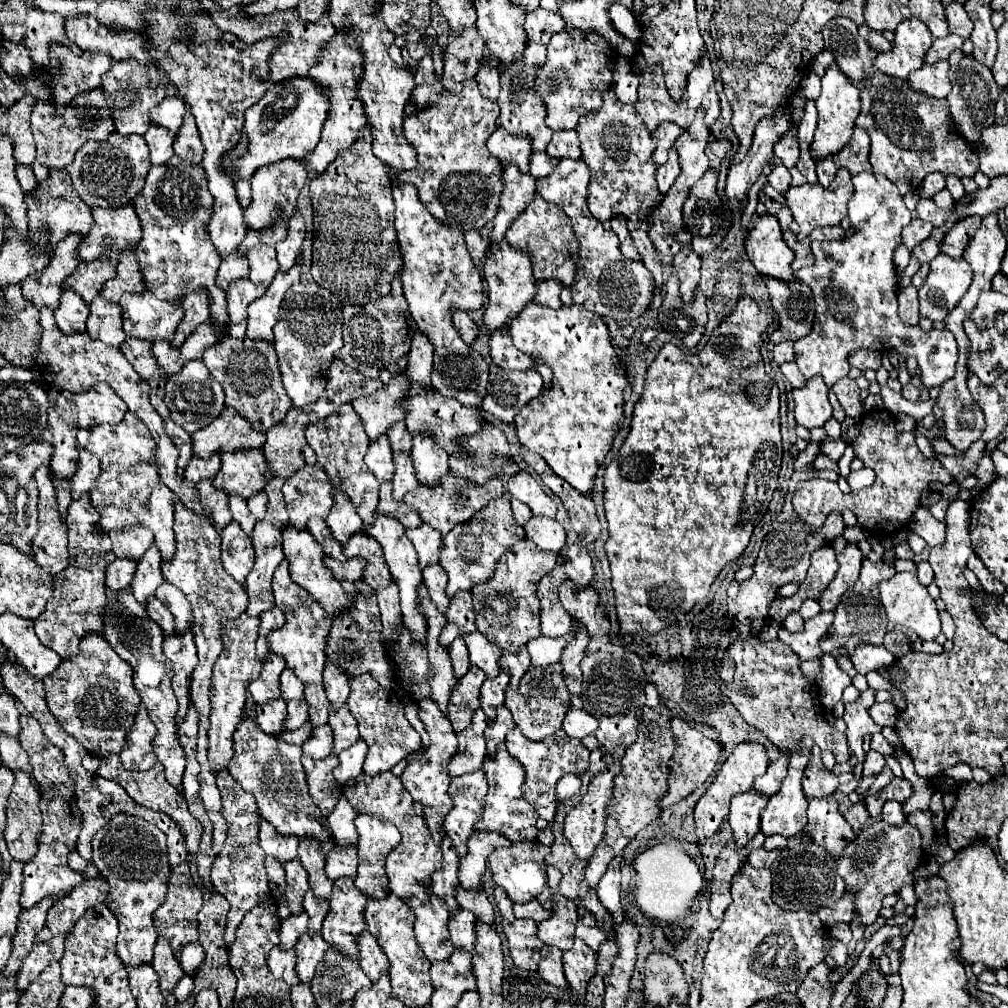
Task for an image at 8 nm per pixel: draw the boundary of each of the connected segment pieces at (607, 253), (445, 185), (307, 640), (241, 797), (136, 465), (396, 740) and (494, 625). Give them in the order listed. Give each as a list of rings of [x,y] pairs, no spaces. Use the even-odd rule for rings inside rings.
[[[561,159],[555,171],[549,177],[537,181],[537,193],[559,205],[573,223],[575,237],[579,241],[579,263],[575,273],[575,283],[571,283],[573,303],[583,305],[591,313],[615,319],[615,321],[633,321],[651,305],[653,299],[653,275],[641,261],[629,261],[619,251],[619,239],[613,231],[605,231],[603,225],[591,215],[587,207],[587,185],[589,185],[589,167],[579,159]]]
[[[467,79],[459,95],[443,91],[443,95],[427,107],[427,111],[407,117],[403,133],[417,151],[417,167],[401,171],[403,183],[413,183],[419,191],[421,203],[429,213],[445,225],[471,231],[487,225],[499,209],[499,195],[503,191],[503,165],[487,151],[487,139],[497,129],[499,107],[491,99],[479,95],[475,79]]]
[[[283,559],[283,563],[275,569],[273,597],[275,597],[275,605],[285,613],[287,623],[281,629],[269,633],[271,651],[281,655],[287,661],[287,667],[293,669],[295,675],[303,683],[321,683],[323,681],[321,673],[325,667],[325,639],[331,629],[331,619],[327,617],[323,607],[319,607],[315,601],[311,601],[311,597],[307,595],[307,591],[303,587],[293,583],[293,579],[289,575],[287,559]]]
[[[227,769],[217,775],[217,787],[219,787],[221,797],[223,797],[221,813],[229,825],[229,831],[227,831],[227,841],[225,841],[223,853],[213,863],[211,883],[221,895],[225,895],[225,899],[231,905],[231,909],[227,913],[227,929],[225,929],[225,943],[231,945],[235,941],[235,931],[237,931],[239,923],[243,921],[243,917],[247,915],[247,911],[251,911],[253,907],[259,905],[261,891],[269,891],[269,885],[267,885],[269,879],[267,879],[265,865],[263,865],[265,855],[263,855],[263,849],[259,847],[259,839],[257,839],[259,813],[257,813],[255,797],[251,793],[247,793],[229,775]]]
[[[131,411],[117,425],[97,425],[77,431],[77,443],[101,459],[101,473],[95,479],[91,491],[93,507],[101,513],[101,527],[105,531],[119,529],[125,525],[143,523],[155,533],[155,545],[163,559],[169,561],[175,553],[173,535],[173,503],[175,495],[163,487],[157,475],[155,463],[155,441],[147,433],[143,421]]]
[[[369,673],[351,679],[351,693],[349,693],[349,699],[347,699],[347,707],[353,713],[353,717],[357,719],[361,739],[369,747],[369,753],[367,753],[365,763],[363,763],[363,771],[367,775],[377,775],[377,773],[391,771],[393,765],[397,765],[409,753],[419,749],[421,737],[411,727],[411,723],[405,719],[401,699],[397,697],[395,691],[379,687],[379,683]]]
[[[521,539],[501,555],[499,563],[495,565],[495,575],[487,583],[479,583],[471,589],[477,629],[491,639],[491,643],[515,653],[527,641],[541,635],[537,583],[547,571],[551,571],[551,567],[555,567],[555,563],[557,553],[541,551],[529,539]]]

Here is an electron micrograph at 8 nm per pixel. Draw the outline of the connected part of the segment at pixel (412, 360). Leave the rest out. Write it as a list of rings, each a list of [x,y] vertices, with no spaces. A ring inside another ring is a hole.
[[[417,331],[411,343],[409,351],[409,363],[407,363],[407,377],[423,385],[425,389],[431,387],[431,369],[433,369],[433,345],[423,335],[423,331]]]

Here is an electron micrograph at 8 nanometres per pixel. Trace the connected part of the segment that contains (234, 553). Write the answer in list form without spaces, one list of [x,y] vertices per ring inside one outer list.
[[[231,521],[223,531],[221,531],[221,561],[225,571],[239,581],[241,585],[245,583],[253,561],[255,561],[255,551],[251,545],[251,539],[241,531],[239,523]]]

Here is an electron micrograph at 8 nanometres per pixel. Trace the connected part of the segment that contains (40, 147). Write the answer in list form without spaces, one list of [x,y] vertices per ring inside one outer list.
[[[95,87],[91,91],[83,91],[77,95],[67,107],[65,115],[59,115],[55,111],[55,101],[49,99],[47,103],[37,101],[35,111],[31,115],[31,131],[37,143],[37,161],[49,169],[61,169],[71,163],[77,149],[87,143],[91,137],[93,141],[103,141],[109,135],[115,133],[115,127],[111,125],[111,107],[107,107],[103,87]]]

